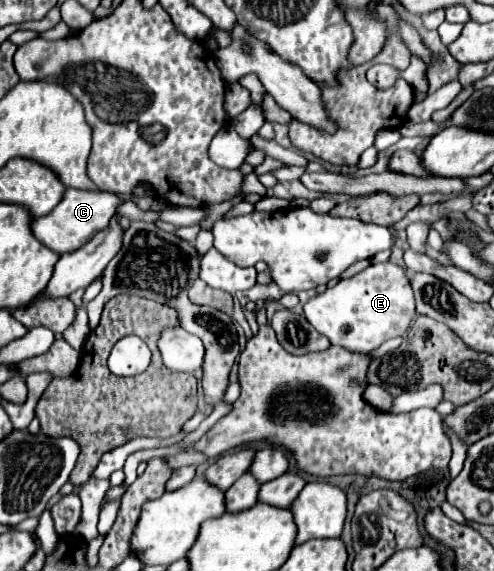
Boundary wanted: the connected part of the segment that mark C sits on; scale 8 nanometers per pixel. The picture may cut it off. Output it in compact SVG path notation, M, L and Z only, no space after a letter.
M68 188L62 202L46 216L40 216L34 220L32 230L34 236L40 238L40 242L44 246L48 246L50 250L56 250L58 254L66 254L66 252L74 252L80 246L84 246L96 232L108 228L110 220L118 214L118 206L124 200L118 198L112 192L96 192L96 190L76 190L76 188Z

